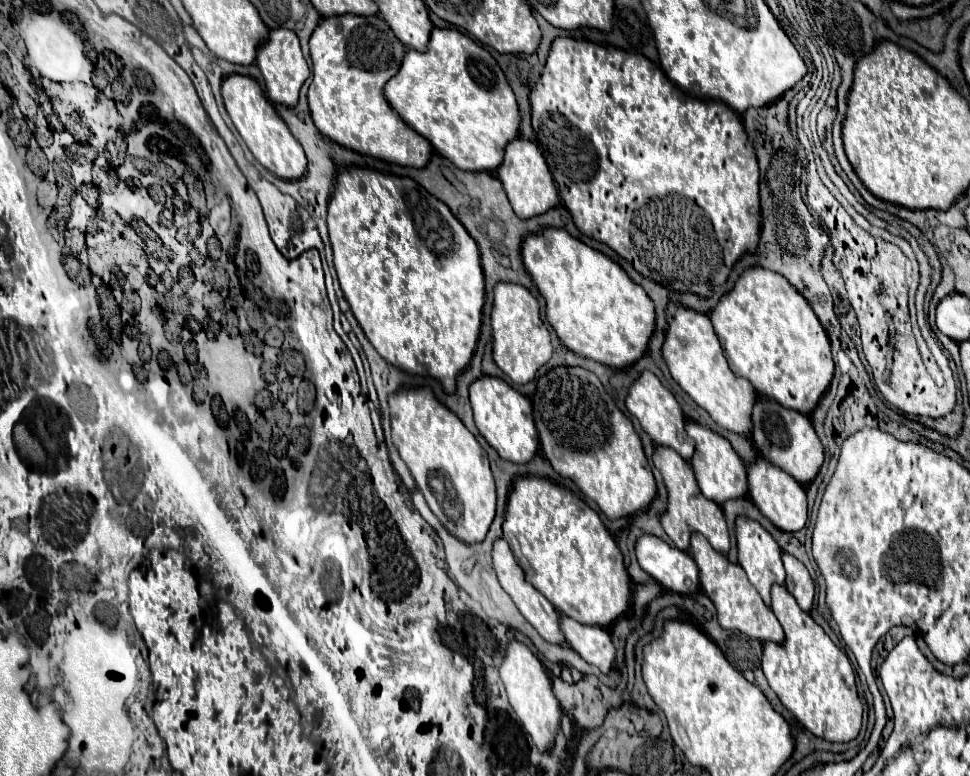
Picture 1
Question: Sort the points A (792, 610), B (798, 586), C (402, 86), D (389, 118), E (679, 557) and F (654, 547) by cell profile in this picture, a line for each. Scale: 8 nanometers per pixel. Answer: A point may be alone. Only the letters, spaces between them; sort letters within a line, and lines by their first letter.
A
B
C
D
E F

